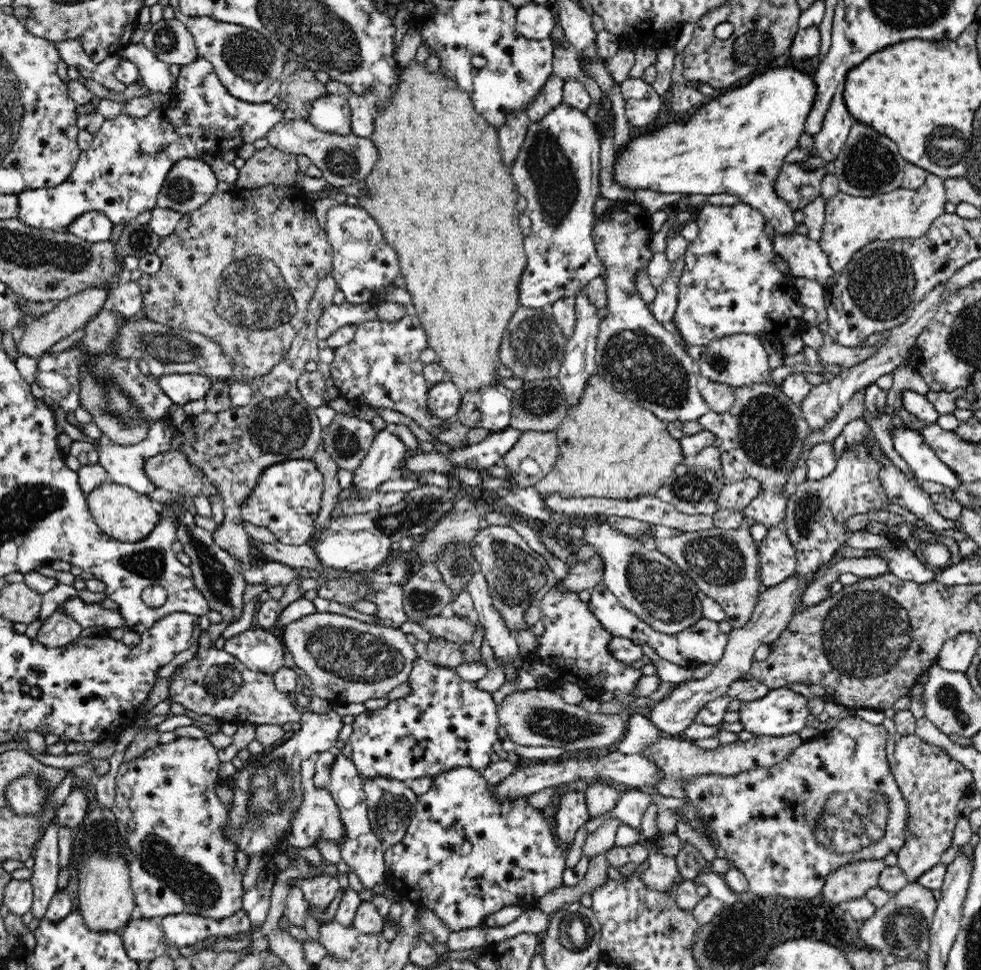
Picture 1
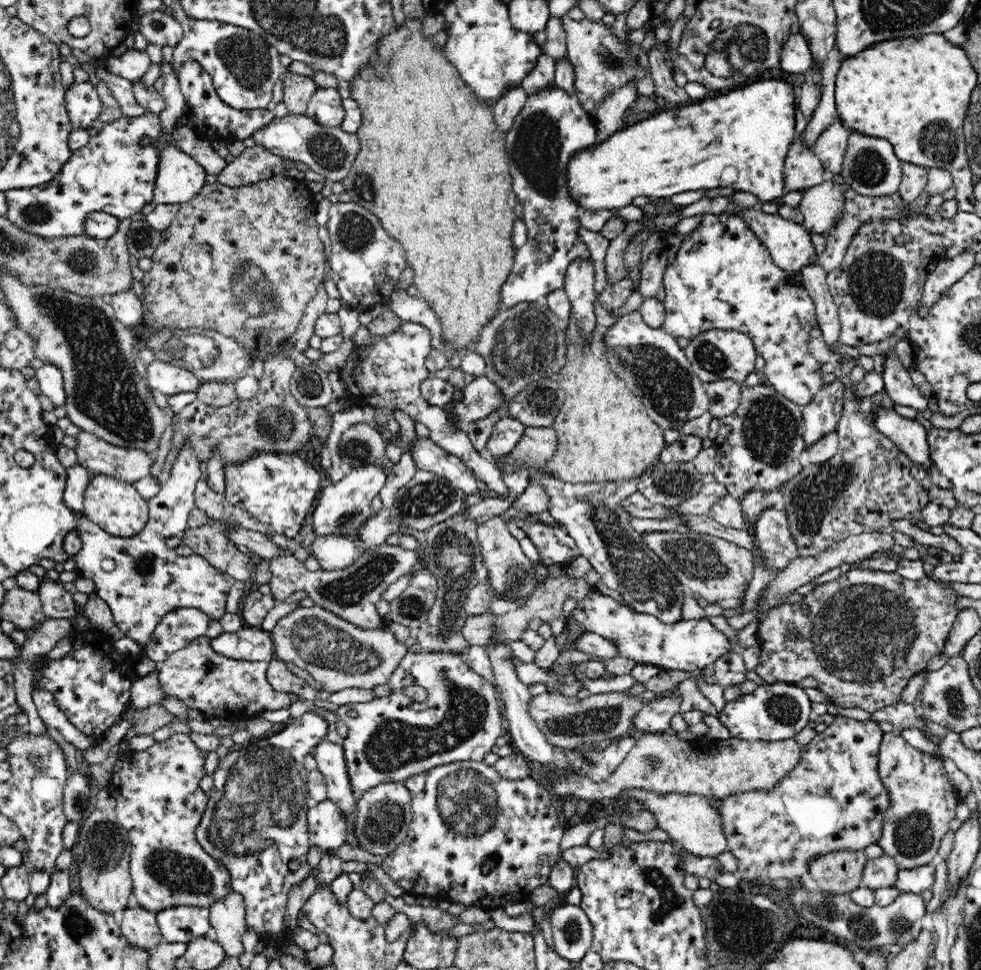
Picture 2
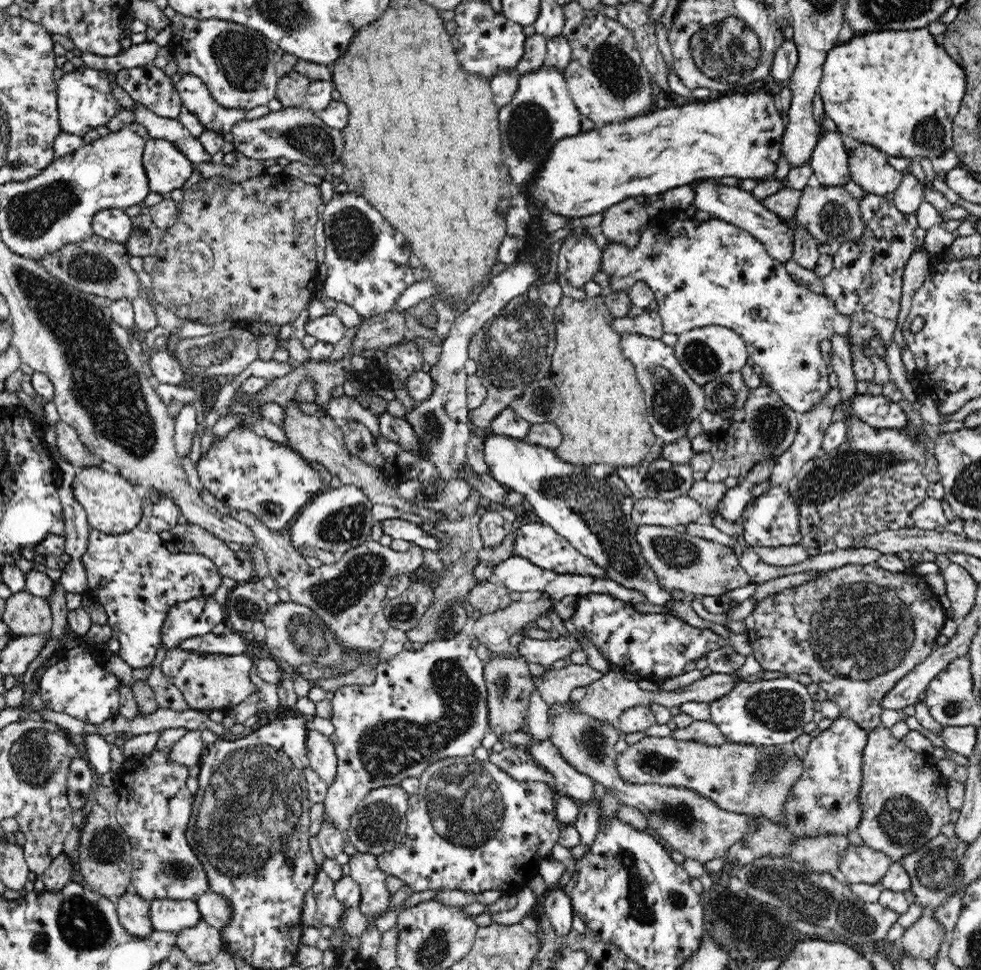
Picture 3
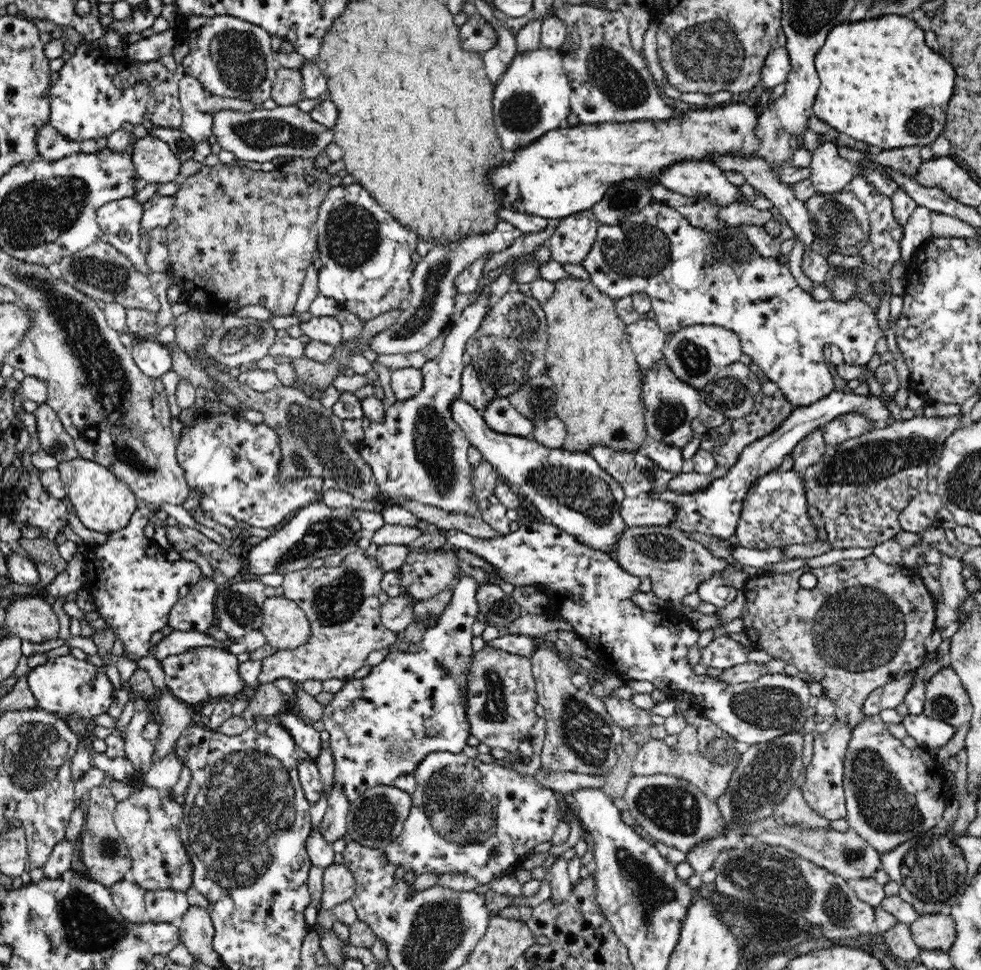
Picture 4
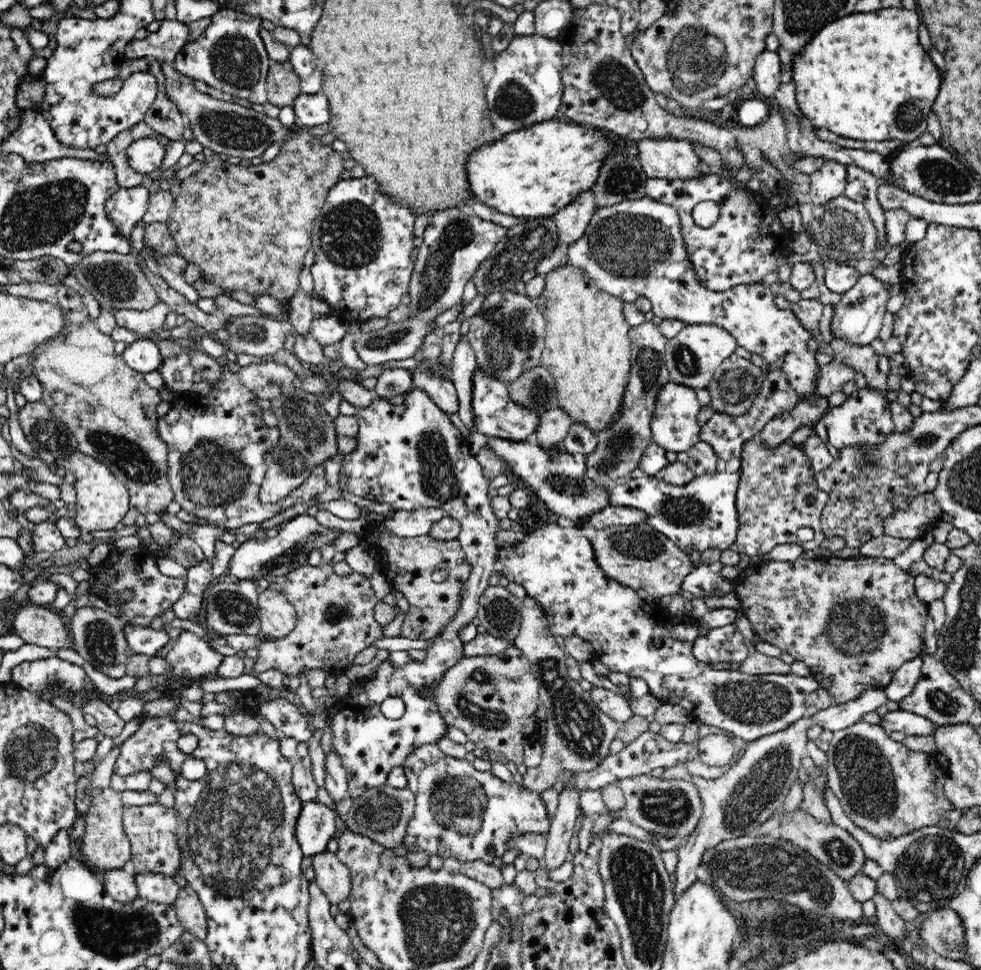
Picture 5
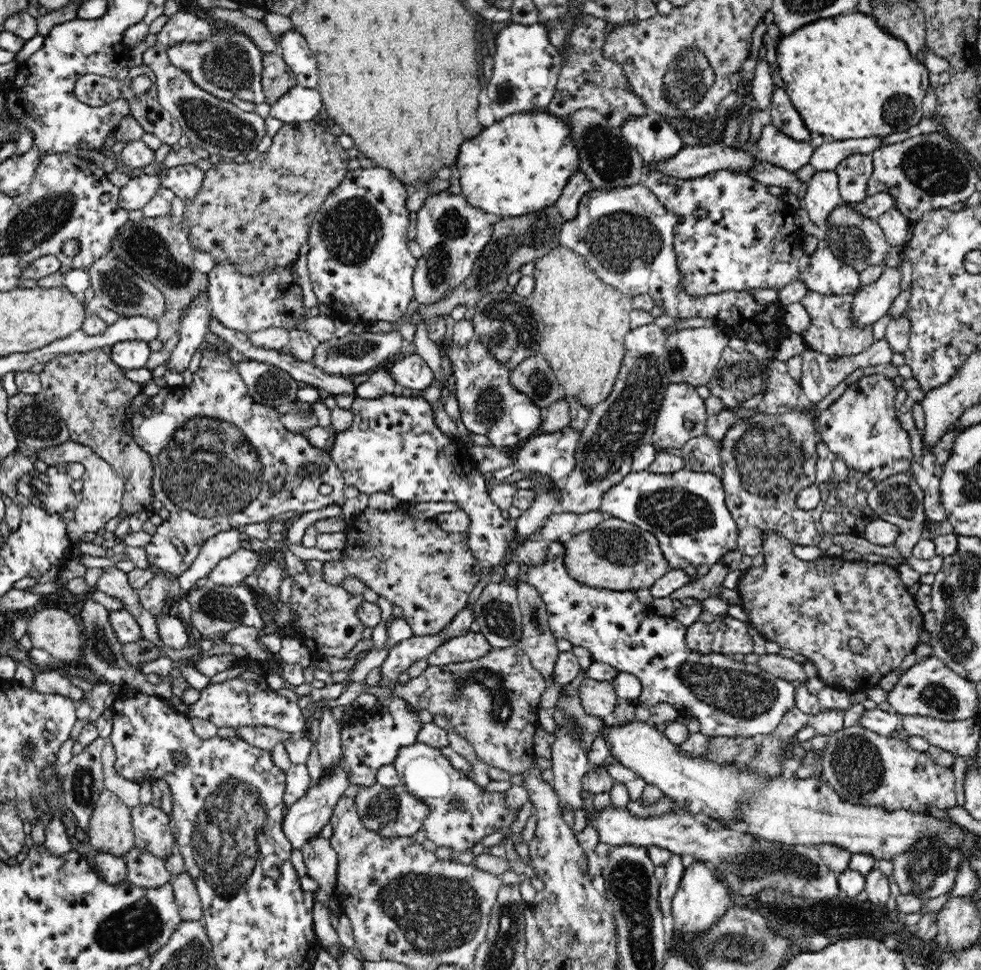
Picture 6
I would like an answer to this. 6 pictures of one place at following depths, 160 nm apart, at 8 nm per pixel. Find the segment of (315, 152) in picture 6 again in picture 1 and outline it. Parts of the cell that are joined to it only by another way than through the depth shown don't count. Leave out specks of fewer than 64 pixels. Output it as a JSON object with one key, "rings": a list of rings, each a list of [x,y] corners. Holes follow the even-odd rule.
{"rings":[[[267,184],[252,190],[235,189],[230,192],[221,192],[219,190],[214,192],[204,206],[194,210],[192,214],[182,215],[172,234],[161,238],[160,246],[155,252],[161,260],[160,269],[153,274],[143,273],[137,280],[143,296],[145,317],[153,320],[158,325],[198,332],[219,344],[224,353],[230,357],[230,363],[234,367],[234,374],[232,374],[234,380],[246,379],[246,381],[250,381],[255,376],[268,374],[272,367],[282,362],[282,359],[287,355],[288,349],[292,346],[294,338],[304,328],[307,308],[314,296],[317,284],[322,278],[330,275],[333,269],[333,248],[327,239],[327,232],[319,227],[318,221],[316,221],[313,203],[300,188],[294,185]]]}

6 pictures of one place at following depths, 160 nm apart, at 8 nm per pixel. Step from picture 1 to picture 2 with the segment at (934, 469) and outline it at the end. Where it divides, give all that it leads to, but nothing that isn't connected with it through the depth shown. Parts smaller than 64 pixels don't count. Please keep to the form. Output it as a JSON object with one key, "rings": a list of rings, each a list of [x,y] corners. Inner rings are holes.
{"rings":[[[883,406],[878,409],[873,424],[884,436],[890,437],[902,453],[906,453],[916,473],[921,476],[926,474],[931,455],[922,424]]]}

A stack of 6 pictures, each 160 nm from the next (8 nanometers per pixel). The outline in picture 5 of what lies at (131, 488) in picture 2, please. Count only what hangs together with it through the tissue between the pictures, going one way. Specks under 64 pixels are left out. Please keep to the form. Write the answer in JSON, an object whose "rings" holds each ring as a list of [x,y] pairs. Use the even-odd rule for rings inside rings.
{"rings":[[[78,450],[60,460],[60,464],[65,466],[66,470],[71,470],[76,477],[74,484],[77,499],[74,519],[77,528],[89,533],[95,530],[110,530],[118,526],[131,507],[129,490],[121,480],[118,480],[110,467]]]}

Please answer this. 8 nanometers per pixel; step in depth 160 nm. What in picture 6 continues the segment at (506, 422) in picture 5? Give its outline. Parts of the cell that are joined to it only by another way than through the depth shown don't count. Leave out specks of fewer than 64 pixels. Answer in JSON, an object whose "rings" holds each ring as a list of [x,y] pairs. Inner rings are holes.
{"rings":[[[475,338],[462,348],[453,341],[448,346],[444,340],[437,345],[450,357],[462,422],[470,433],[484,434],[493,446],[507,449],[540,433],[542,409],[524,393],[514,389],[510,380],[511,370],[496,360],[482,342]]]}

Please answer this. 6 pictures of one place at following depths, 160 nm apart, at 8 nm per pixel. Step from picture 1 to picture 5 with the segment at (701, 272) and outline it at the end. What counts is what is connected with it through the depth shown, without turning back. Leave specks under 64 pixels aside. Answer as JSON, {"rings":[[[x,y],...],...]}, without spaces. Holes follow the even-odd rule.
{"rings":[[[647,195],[640,200],[620,202],[614,206],[596,206],[582,238],[566,246],[565,250],[569,263],[582,269],[600,290],[622,302],[634,302],[638,297],[649,298],[655,316],[661,320],[673,318],[682,320],[686,325],[706,324],[722,327],[736,340],[738,346],[762,356],[768,368],[782,369],[790,387],[798,393],[799,400],[804,400],[804,396],[808,394],[815,394],[815,378],[819,365],[815,354],[807,348],[807,342],[814,337],[798,323],[792,310],[779,308],[777,303],[774,303],[776,296],[784,296],[786,300],[798,302],[801,293],[794,290],[789,282],[779,281],[771,285],[762,285],[761,281],[742,284],[724,291],[708,290],[702,286],[689,261],[679,214],[672,206],[657,202]],[[871,274],[860,275],[856,284],[848,292],[844,292],[842,300],[836,304],[830,321],[830,332],[841,340],[848,340],[851,344],[870,346],[878,338],[878,332],[882,328],[888,298],[890,298],[888,283],[884,283]]]}

